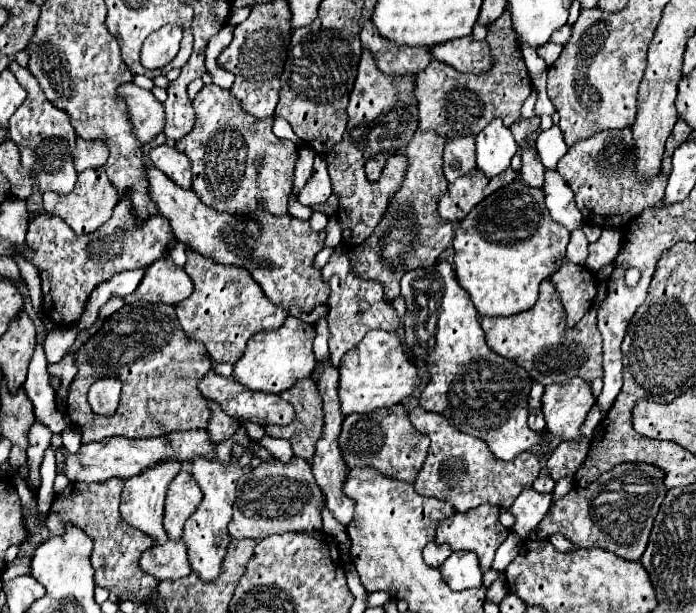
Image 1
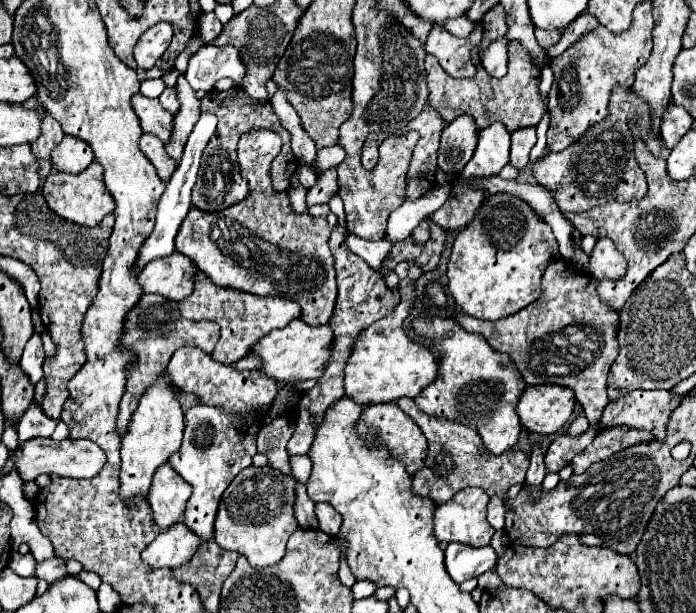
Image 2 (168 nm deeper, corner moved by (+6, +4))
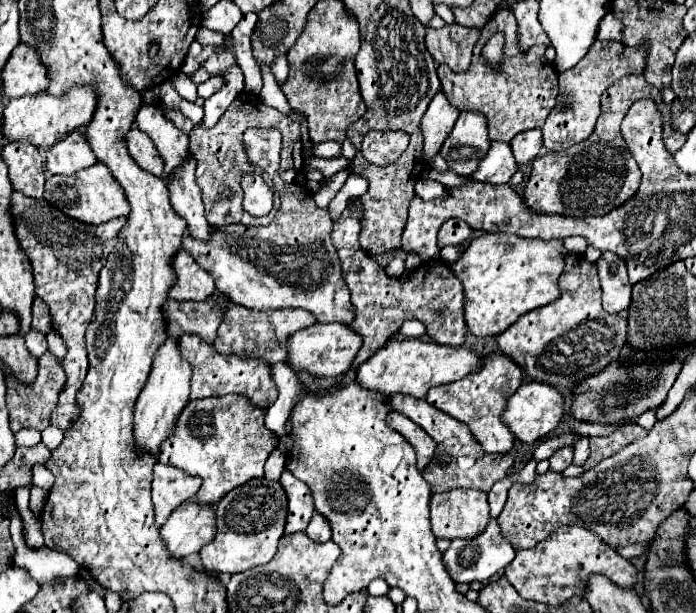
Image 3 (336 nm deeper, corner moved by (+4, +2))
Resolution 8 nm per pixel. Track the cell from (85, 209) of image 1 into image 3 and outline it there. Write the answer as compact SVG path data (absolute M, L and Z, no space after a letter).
M97 162L91 168L85 168L81 172L75 172L71 176L51 176L45 182L45 200L53 206L57 206L63 214L85 222L85 224L103 224L119 216L129 214L129 202L125 198L125 192L111 176L109 168L101 162Z

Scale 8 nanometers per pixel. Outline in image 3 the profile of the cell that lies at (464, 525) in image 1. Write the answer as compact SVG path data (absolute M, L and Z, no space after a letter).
M449 490L431 496L431 528L437 538L475 538L489 524L487 494L481 490Z

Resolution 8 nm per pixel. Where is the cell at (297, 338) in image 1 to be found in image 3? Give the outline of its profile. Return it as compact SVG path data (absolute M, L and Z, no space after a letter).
M313 324L289 336L287 364L295 370L305 370L311 376L337 378L349 370L359 346L361 346L361 336L357 336L347 324Z

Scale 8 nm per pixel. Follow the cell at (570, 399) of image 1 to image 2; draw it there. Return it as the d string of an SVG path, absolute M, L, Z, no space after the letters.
M553 384L527 386L515 406L521 426L533 434L559 432L573 414L575 394Z

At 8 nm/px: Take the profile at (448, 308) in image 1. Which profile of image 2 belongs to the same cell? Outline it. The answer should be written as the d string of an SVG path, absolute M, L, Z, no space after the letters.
M421 312L421 316L413 320L413 330L417 336L431 338L435 350L441 354L437 380L421 390L421 394L415 398L415 404L425 414L475 426L483 438L485 448L493 454L503 454L505 450L513 448L521 434L515 404L527 384L521 380L521 374L511 358L493 350L483 336L465 332L449 316Z

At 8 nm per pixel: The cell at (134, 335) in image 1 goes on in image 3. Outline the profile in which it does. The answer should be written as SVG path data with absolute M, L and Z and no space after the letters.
M167 300L163 304L163 316L167 326L167 338L179 340L181 334L197 334L205 338L205 342L213 344L217 336L217 328L223 316L215 310L221 310L221 304L213 300L203 302L177 302Z

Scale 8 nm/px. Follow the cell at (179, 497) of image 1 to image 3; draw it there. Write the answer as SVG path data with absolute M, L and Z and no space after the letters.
M155 462L153 466L153 504L155 504L155 520L157 526L163 528L167 518L175 508L179 508L183 502L189 502L199 486L199 476L189 476L183 470L177 470L173 466L165 466L161 462Z

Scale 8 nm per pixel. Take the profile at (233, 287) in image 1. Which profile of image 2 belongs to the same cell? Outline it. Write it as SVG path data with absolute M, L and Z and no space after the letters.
M201 272L195 278L195 290L189 298L179 302L181 316L189 320L197 318L209 318L215 320L221 326L221 338L213 350L213 358L223 362L223 364L235 364L237 360L245 358L253 346L267 336L271 330L285 328L291 320L301 318L301 308L295 300L287 298L263 298L263 296L251 296L245 292L233 292L231 288L219 288L207 280Z

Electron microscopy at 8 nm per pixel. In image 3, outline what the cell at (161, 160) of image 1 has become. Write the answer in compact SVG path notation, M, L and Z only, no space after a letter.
M133 128L133 130L127 134L125 140L127 140L129 154L133 156L133 160L135 160L143 170L147 170L147 172L151 172L151 174L155 174L155 176L161 176L161 174L163 174L165 164L161 162L161 156L157 154L157 148L153 146L153 140L151 140L145 132Z

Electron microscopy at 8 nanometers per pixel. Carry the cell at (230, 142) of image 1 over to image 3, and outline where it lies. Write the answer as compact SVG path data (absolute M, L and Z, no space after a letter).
M241 92L225 110L225 114L219 118L215 128L203 130L195 126L189 134L191 138L191 150L197 160L197 186L203 192L203 204L205 204L205 216L211 226L225 226L233 222L241 222L247 226L261 226L269 224L273 220L280 207L279 196L274 201L274 207L267 216L253 218L249 212L243 210L243 194L241 194L241 178L249 174L249 170L255 169L249 166L245 146L243 146L243 132L255 124L269 124L271 128L279 128L283 134L283 150L281 150L281 178L285 182L293 182L303 168L303 144L301 144L301 130L299 124L289 120L279 110L267 106L257 94L245 94Z

